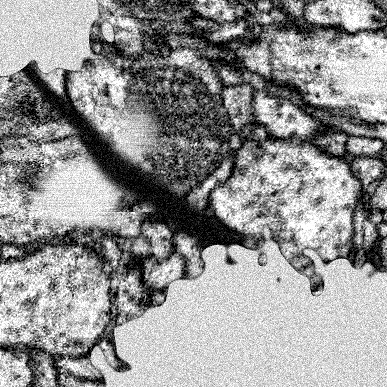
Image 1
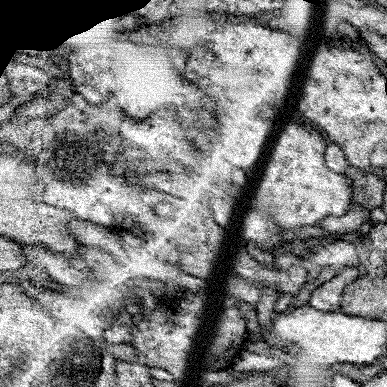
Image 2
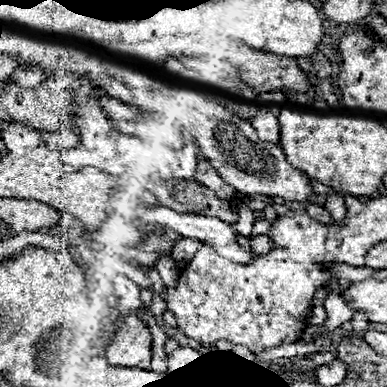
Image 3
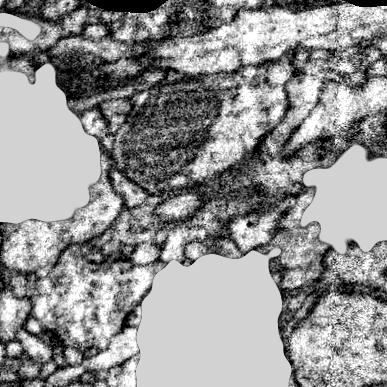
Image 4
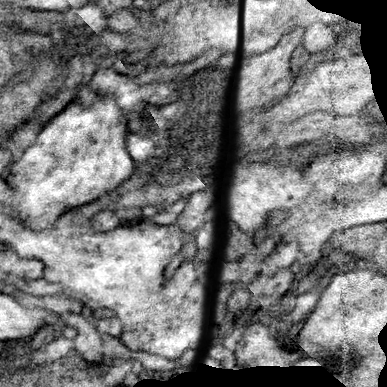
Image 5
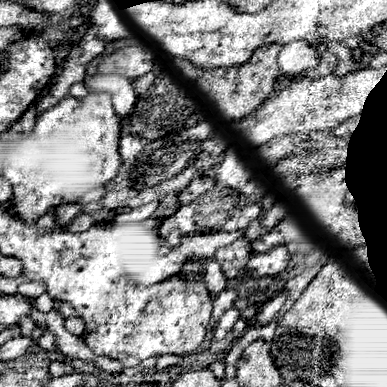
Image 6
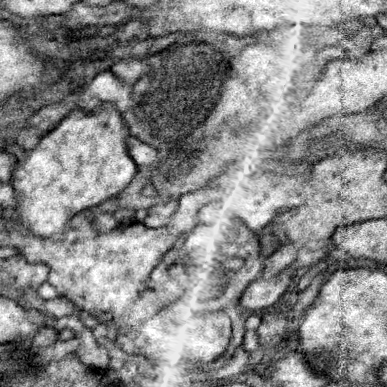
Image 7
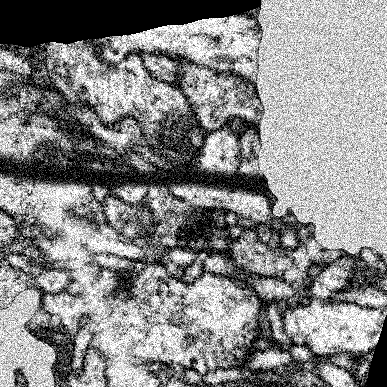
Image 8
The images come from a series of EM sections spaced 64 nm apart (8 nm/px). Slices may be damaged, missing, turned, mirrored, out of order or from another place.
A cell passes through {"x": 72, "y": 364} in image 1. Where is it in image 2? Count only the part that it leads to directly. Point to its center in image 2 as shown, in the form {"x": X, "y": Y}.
{"x": 131, "y": 374}

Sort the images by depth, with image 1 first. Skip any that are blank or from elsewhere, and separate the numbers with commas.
1, 4, 7, 5, 6, 3, 8, 2

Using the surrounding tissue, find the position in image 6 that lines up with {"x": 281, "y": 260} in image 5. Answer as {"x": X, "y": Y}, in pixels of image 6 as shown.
{"x": 280, "y": 239}

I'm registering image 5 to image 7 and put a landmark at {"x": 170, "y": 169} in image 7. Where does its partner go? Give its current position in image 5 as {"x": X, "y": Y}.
{"x": 174, "y": 166}

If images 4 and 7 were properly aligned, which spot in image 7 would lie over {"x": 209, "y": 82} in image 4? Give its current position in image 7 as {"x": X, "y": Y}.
{"x": 220, "y": 44}

